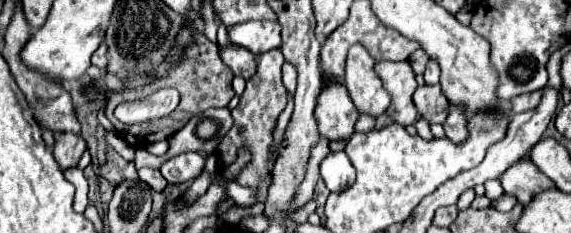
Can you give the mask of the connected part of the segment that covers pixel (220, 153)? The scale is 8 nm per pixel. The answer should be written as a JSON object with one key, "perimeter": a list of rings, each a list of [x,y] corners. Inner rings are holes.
{"perimeter":[[[270,50],[264,54],[256,56],[256,74],[252,78],[246,80],[246,90],[240,96],[240,104],[232,110],[232,118],[234,118],[234,126],[228,130],[228,134],[220,140],[218,150],[216,150],[216,158],[220,160],[220,168],[230,166],[232,162],[236,162],[238,158],[238,150],[248,150],[252,160],[248,162],[248,166],[244,166],[240,170],[240,174],[236,176],[236,182],[240,186],[248,186],[256,190],[256,202],[264,202],[268,196],[268,188],[272,184],[272,170],[274,164],[278,160],[278,148],[272,150],[272,142],[274,142],[274,128],[276,128],[276,120],[282,114],[282,110],[288,104],[288,92],[282,84],[280,78],[280,70],[284,64],[284,56],[280,50]]]}

